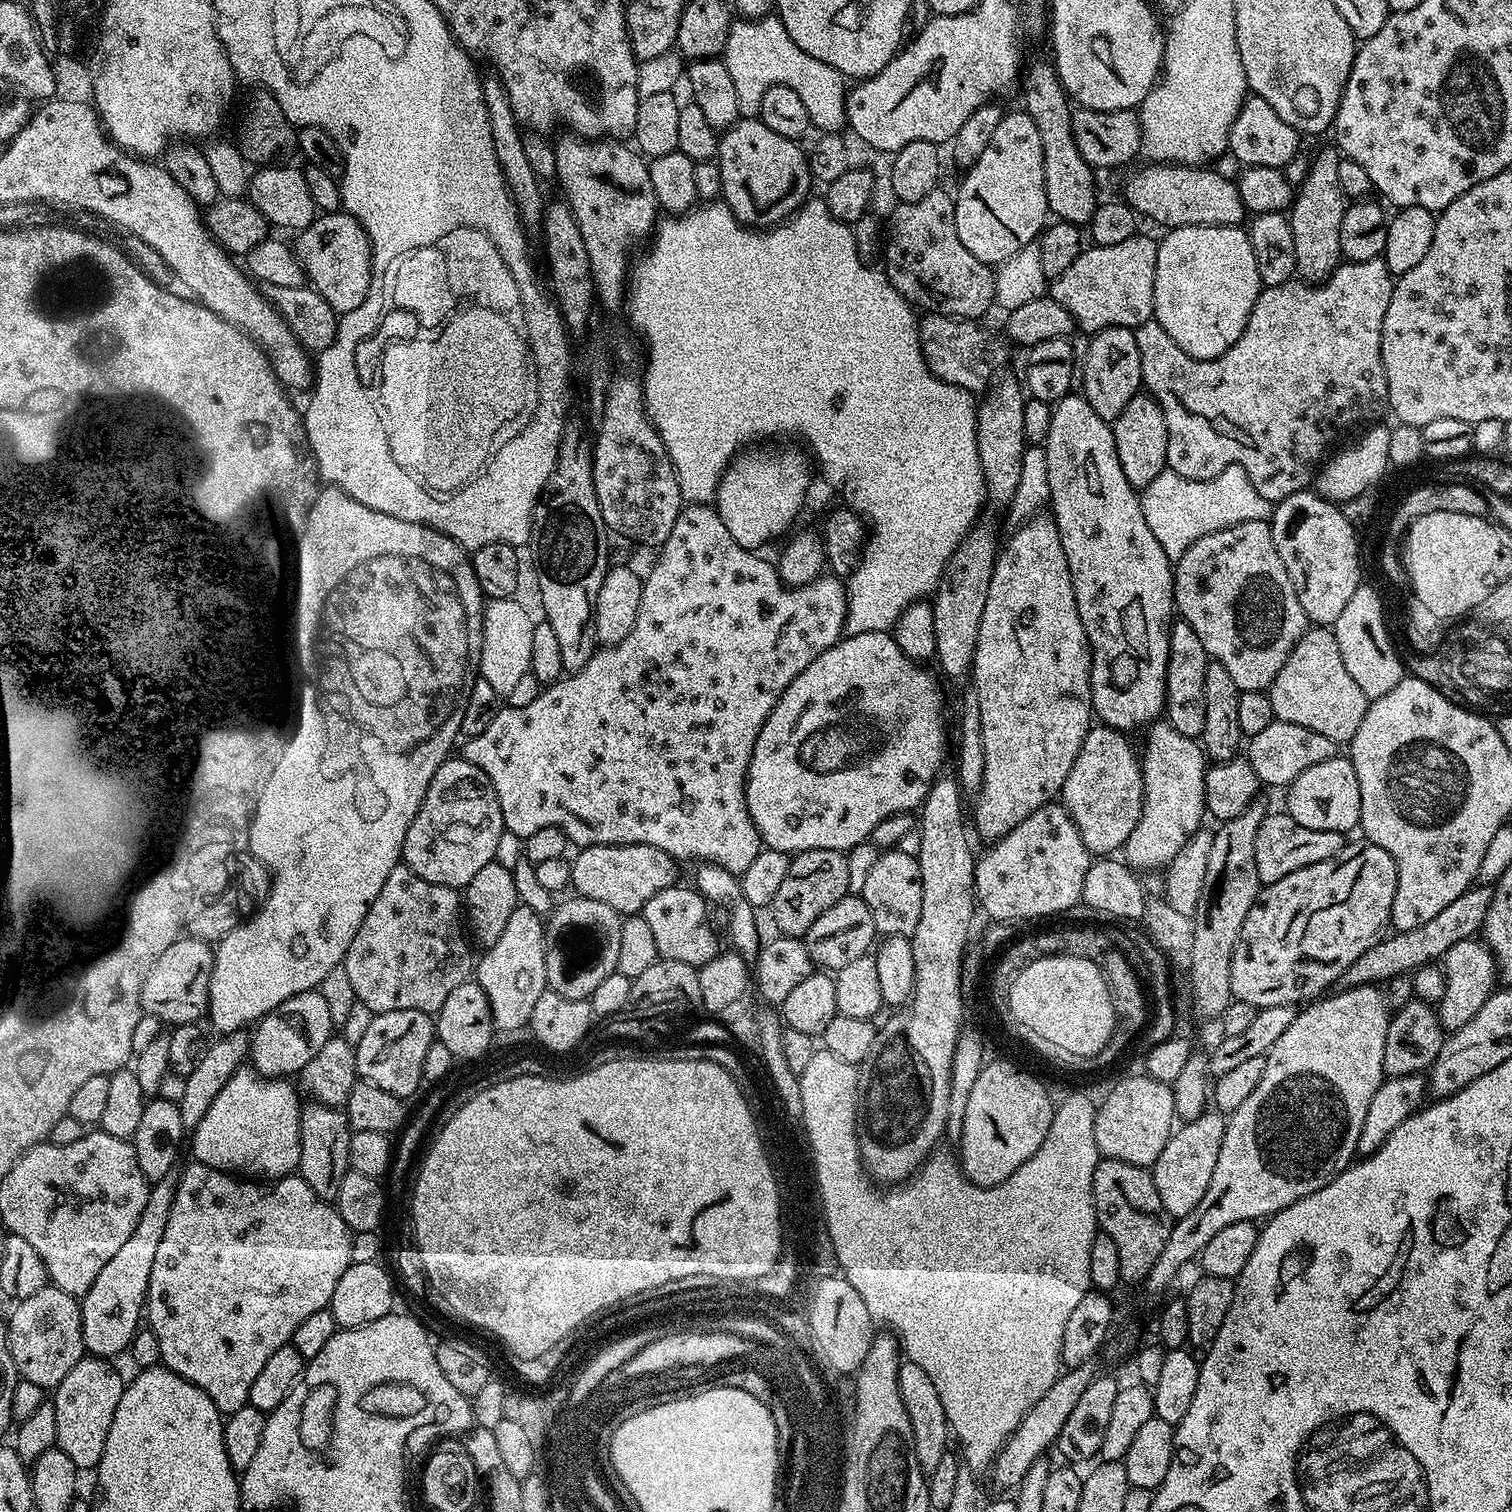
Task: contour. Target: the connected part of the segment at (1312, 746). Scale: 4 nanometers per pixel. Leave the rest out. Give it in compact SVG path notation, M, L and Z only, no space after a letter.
M1277 719L1273 720L1270 726L1266 726L1266 730L1250 737L1246 744L1246 759L1250 766L1254 766L1254 774L1259 778L1261 785L1273 784L1276 788L1281 787L1280 789L1292 784L1298 778L1298 774L1302 774L1302 770L1310 770L1310 766L1326 762L1331 756L1337 755L1337 752L1338 745L1326 738L1326 734L1318 734L1318 730L1306 730L1306 726L1294 726L1294 722L1282 722Z

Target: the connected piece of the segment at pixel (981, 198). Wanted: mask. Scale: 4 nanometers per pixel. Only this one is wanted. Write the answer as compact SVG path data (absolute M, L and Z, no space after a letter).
M1017 110L1005 114L1002 122L998 122L998 130L994 130L994 138L990 138L986 150L982 150L982 158L978 158L978 162L974 162L974 166L967 169L963 176L960 189L954 192L956 225L962 246L966 246L974 258L984 264L998 265L1006 258L1018 254L1022 246L1033 243L1044 231L1050 213L1044 185L1042 138L1038 138L1038 126L1034 126L1034 118L1030 118L1027 112Z

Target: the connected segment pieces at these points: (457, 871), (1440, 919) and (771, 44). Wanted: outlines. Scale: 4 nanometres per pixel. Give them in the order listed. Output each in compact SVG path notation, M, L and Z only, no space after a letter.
M449 758L434 774L426 798L410 822L410 830L406 830L402 860L426 882L464 890L482 866L497 859L500 835L505 832L492 781L469 760Z
M1477 883L1467 888L1462 894L1458 894L1458 898L1454 898L1454 902L1450 902L1450 906L1444 907L1434 918L1430 918L1430 922L1422 922L1422 926L1414 926L1414 930L1396 932L1370 946L1370 950L1366 950L1362 958L1358 958L1344 971L1343 983L1349 988L1357 988L1359 984L1387 982L1395 976L1411 974L1423 964L1439 961L1446 950L1450 950L1450 946L1473 939L1483 929L1486 910L1490 910L1491 901L1492 888L1489 885Z
M769 14L759 18L733 19L726 38L722 59L726 70L730 70L730 79L734 82L734 91L738 93L741 117L755 117L760 110L762 94L766 94L766 90L770 86L781 84L782 86L790 86L790 90L794 90L794 94L798 94L798 98L802 98L802 102L806 106L808 123L813 129L820 128L821 133L839 133L845 127L848 119L844 109L846 99L845 76L838 70L834 70L834 66L830 66L818 58L810 58L810 54L806 54L806 50L799 48L794 42L794 38L790 38L790 34L786 34L786 26L782 26L779 15Z

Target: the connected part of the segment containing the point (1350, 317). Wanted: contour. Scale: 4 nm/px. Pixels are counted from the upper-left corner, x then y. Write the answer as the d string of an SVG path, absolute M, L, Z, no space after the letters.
M1381 258L1357 264L1341 262L1328 275L1328 279L1319 286L1293 278L1287 284L1264 288L1260 297L1254 302L1254 310L1250 310L1250 318L1246 322L1246 330L1242 334L1242 338L1238 338L1238 342L1234 342L1234 346L1230 346L1230 350L1226 350L1226 354L1213 360L1195 360L1190 354L1186 354L1186 350L1182 350L1182 346L1178 346L1178 342L1174 342L1174 338L1170 338L1170 334L1166 334L1166 330L1162 330L1162 326L1155 318L1139 324L1134 331L1138 342L1138 354L1142 354L1142 384L1147 395L1156 399L1166 418L1167 467L1187 480L1209 480L1222 474L1222 470L1226 470L1226 466L1237 464L1242 466L1242 470L1246 470L1250 482L1254 482L1254 486L1258 486L1258 494L1262 494L1262 498L1273 502L1285 500L1295 492L1305 491L1313 483L1314 477L1325 459L1324 451L1331 446L1332 439L1343 428L1352 428L1355 424L1363 425L1365 422L1375 421L1372 419L1382 415L1388 408L1388 383L1382 366L1380 343L1382 342L1382 322L1386 318L1386 306L1390 306L1393 283L1394 277L1389 272L1384 259Z

